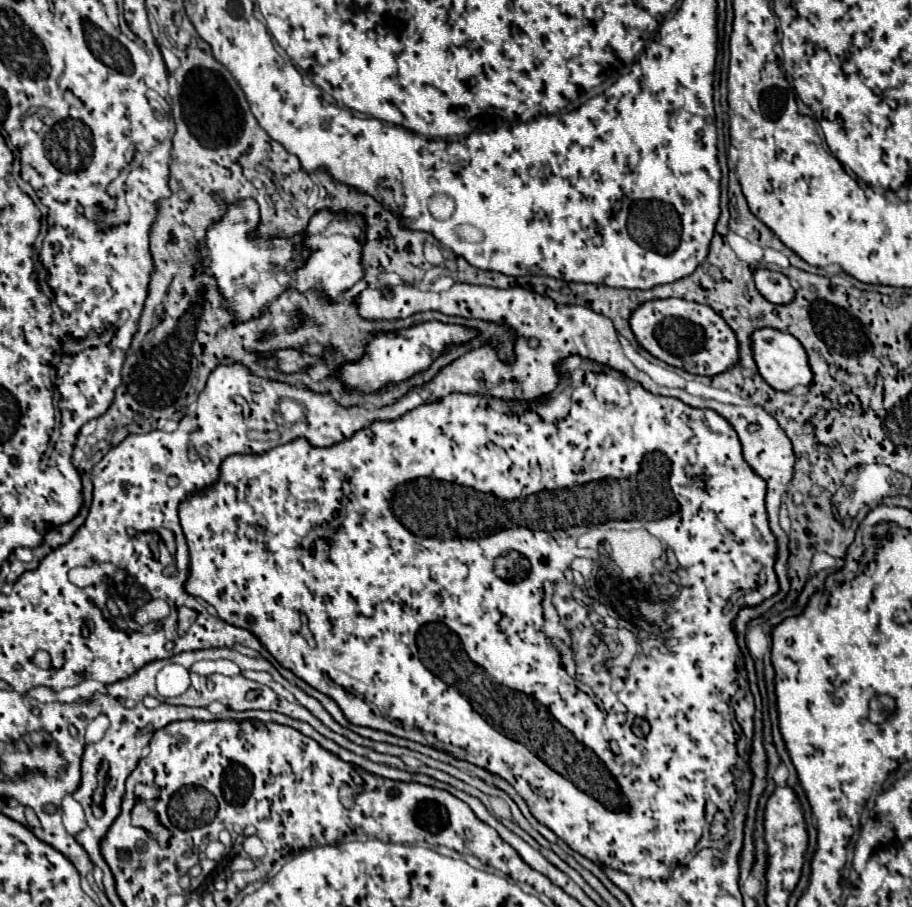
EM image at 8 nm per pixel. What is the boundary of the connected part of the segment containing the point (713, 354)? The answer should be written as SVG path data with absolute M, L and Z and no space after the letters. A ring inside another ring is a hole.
M682 298L644 302L632 312L630 330L634 332L638 344L654 358L690 374L714 376L738 362L736 334L710 306L702 306L698 302Z

